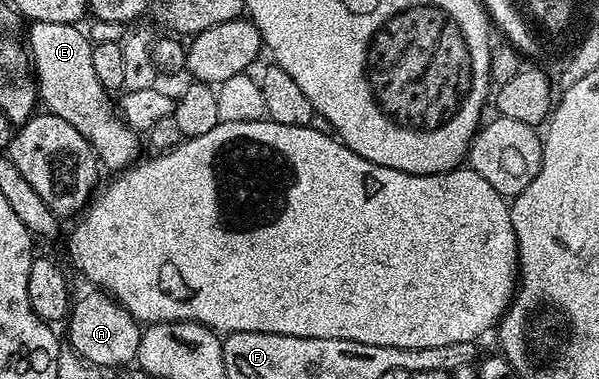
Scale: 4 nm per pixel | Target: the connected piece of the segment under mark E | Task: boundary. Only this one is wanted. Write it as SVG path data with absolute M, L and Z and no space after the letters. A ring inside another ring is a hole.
M33 22L29 27L28 55L32 61L34 79L38 82L38 99L45 111L70 122L89 140L95 155L105 167L107 164L113 170L129 168L139 159L140 136L125 123L115 105L110 105L111 93L100 86L100 77L96 75L92 63L94 44L89 35L83 29L81 32L78 24Z

